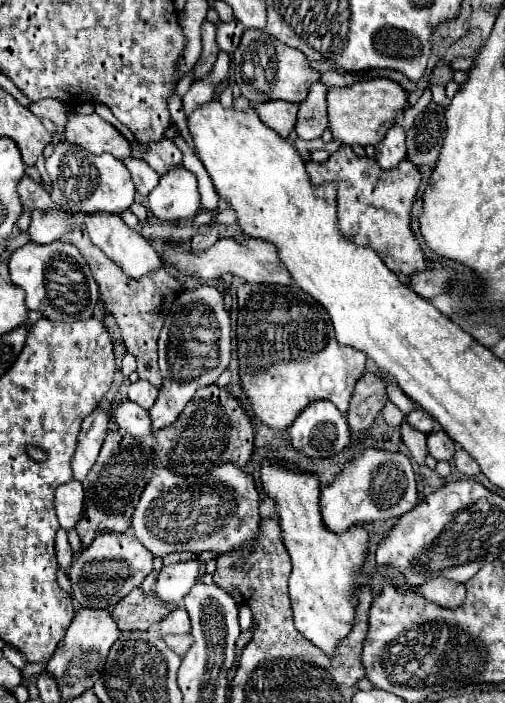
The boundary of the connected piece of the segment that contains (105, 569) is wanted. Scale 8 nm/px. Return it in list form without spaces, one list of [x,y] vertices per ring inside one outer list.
[[[102,533],[72,561],[68,571],[72,597],[80,603],[80,607],[110,611],[110,607],[114,607],[122,597],[142,585],[146,575],[152,571],[152,559],[152,553],[140,545],[136,537],[124,533]]]

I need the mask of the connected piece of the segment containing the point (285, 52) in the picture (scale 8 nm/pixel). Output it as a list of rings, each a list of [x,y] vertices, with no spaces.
[[[260,29],[244,31],[240,45],[232,55],[232,63],[234,63],[234,81],[240,87],[242,95],[252,103],[266,103],[274,99],[302,103],[310,91],[310,85],[320,79],[320,75],[308,69],[308,61],[300,51],[268,37],[268,33]]]

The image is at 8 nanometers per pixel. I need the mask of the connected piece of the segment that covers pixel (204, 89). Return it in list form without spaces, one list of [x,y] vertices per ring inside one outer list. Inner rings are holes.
[[[220,53],[214,63],[214,69],[202,81],[192,83],[188,93],[182,97],[182,107],[186,115],[192,113],[196,107],[214,99],[214,89],[228,77],[228,67],[230,67],[228,53]]]

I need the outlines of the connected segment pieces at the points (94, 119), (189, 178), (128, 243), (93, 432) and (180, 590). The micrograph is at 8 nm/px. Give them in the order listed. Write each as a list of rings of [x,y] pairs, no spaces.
[[[96,113],[70,117],[64,139],[94,155],[110,153],[116,159],[126,159],[132,155],[130,143],[110,123],[100,119]]]
[[[184,167],[170,169],[148,195],[148,207],[162,221],[194,217],[200,207],[196,177]]]
[[[96,211],[96,213],[90,213],[86,217],[84,227],[86,227],[86,233],[90,235],[92,243],[96,247],[100,247],[104,251],[104,255],[108,259],[112,259],[116,265],[120,265],[120,269],[124,269],[124,273],[128,273],[130,277],[142,277],[144,273],[150,273],[152,269],[160,267],[160,257],[156,257],[154,247],[140,233],[136,233],[134,229],[130,229],[120,219],[120,215]]]
[[[94,409],[82,421],[82,429],[78,435],[78,447],[72,457],[72,473],[76,481],[82,481],[92,469],[92,465],[96,463],[96,457],[100,453],[102,441],[108,431],[108,421],[110,421],[110,413],[102,409]]]
[[[180,561],[172,563],[168,567],[160,569],[160,575],[154,585],[154,593],[166,601],[166,603],[182,603],[182,597],[192,589],[192,585],[198,581],[200,573],[200,561]]]

